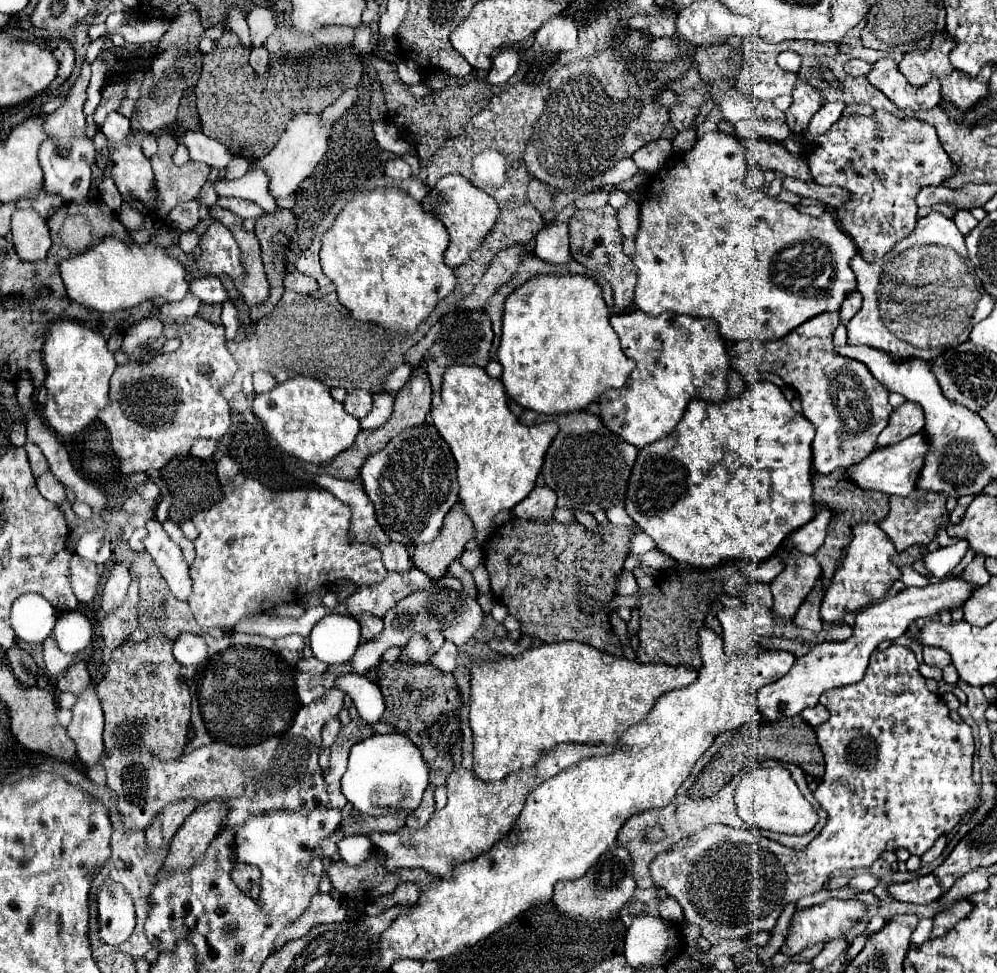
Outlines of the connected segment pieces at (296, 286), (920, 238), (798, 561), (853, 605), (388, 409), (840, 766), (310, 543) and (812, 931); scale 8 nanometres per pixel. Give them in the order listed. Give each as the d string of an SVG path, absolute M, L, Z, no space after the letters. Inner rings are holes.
M289 271L289 273L285 273L283 285L285 285L287 289L297 291L297 293L313 293L313 291L319 289L319 285L317 285L317 281L315 281L313 277L307 277L307 275L299 273L299 271Z
M931 211L929 215L921 217L909 235L909 241L903 245L951 245L951 249L959 251L959 255L967 255L963 233L955 227L953 219L939 211Z
M781 547L777 555L783 559L785 567L771 581L771 593L775 599L773 613L779 615L783 621L789 621L791 617L795 617L805 595L815 585L815 579L819 577L821 567L813 555L791 553L785 547Z
M859 523L851 529L851 541L843 549L843 557L839 559L837 571L831 577L831 583L825 591L825 599L821 603L821 619L823 621L843 621L847 611L855 611L867 607L881 599L893 581L899 579L899 569L891 561L895 553L895 545L881 531L877 523Z
M373 393L373 409L367 417L361 419L361 429L381 427L393 413L393 395L391 393Z
M891 645L885 651L875 651L865 677L859 683L825 691L819 703L827 707L831 717L815 729L817 743L825 755L825 775L813 797L827 811L829 823L825 823L805 851L795 851L749 829L707 825L675 843L651 863L655 885L665 889L685 907L685 919L699 925L701 935L711 945L725 939L745 939L759 931L771 931L787 903L819 893L833 871L869 867L885 849L897 851L903 847L909 853L923 855L939 835L949 833L959 823L965 811L981 803L971 779L971 727L965 721L955 723L941 697L927 689L915 653L909 647ZM727 849L735 849L735 855L725 855L723 851Z
M245 479L243 485L239 485L231 495L227 495L223 501L211 505L209 509L203 509L203 511L197 511L191 521L195 523L197 531L199 531L199 537L195 539L195 551L197 551L197 557L195 561L191 563L191 579L193 579L193 593L191 597L187 599L197 623L201 629L211 629L211 627L221 627L225 631L229 631L241 617L247 617L247 615L253 615L253 613L261 613L261 611L269 611L277 605L283 605L283 603L289 603L289 601L297 601L299 597L293 597L293 595L305 595L309 593L315 585L327 585L327 583L333 583L337 579L349 579L353 581L355 585L373 585L373 583L379 583L385 579L387 571L381 563L381 551L375 547L375 545L367 545L367 543L353 543L349 539L349 521L351 521L351 513L349 513L349 507L345 503L341 503L335 495L331 495L329 491L325 489L287 489L287 491L271 491L267 489L265 485L261 485L257 479Z
M829 899L825 903L813 905L805 911L799 911L797 915L793 915L793 927L787 935L785 945L781 947L781 951L785 955L796 955L801 953L807 947L813 947L817 943L831 943L833 939L841 939L841 937L849 937L851 929L867 915L867 903L859 901L859 899Z

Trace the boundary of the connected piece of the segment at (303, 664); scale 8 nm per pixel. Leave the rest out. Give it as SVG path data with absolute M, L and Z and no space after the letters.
M303 657L303 659L299 659L297 669L299 671L307 671L307 673L325 673L327 665L323 661L315 659L315 657Z

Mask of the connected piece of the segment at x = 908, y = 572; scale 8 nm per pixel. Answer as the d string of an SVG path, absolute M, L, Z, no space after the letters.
M905 565L901 567L901 581L907 585L907 587L925 587L929 583L929 579L925 575L919 575L913 567Z

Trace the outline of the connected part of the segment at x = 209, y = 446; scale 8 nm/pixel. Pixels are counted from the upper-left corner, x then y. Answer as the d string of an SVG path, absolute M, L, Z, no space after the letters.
M197 439L191 447L191 455L197 459L209 459L215 453L215 439Z

